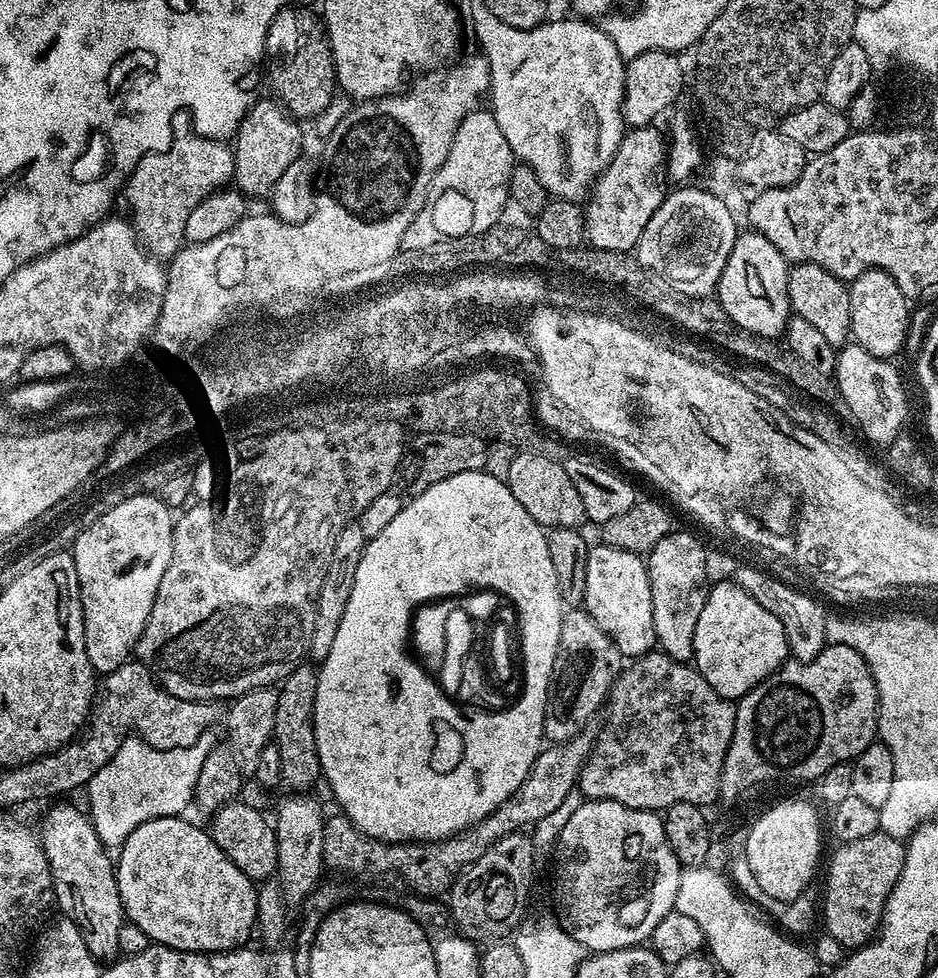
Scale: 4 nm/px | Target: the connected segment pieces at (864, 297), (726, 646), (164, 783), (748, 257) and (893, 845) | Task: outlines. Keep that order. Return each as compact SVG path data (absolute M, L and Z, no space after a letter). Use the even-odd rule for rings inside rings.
M872 268L864 272L857 280L851 281L850 322L852 323L851 339L860 344L875 356L896 358L905 347L910 319L910 302L898 290L898 282L890 278L881 268Z
M735 582L709 587L702 614L698 614L698 630L694 630L694 667L718 694L729 698L746 695L789 656L788 635L766 606L758 606L750 593Z
M211 731L204 732L198 742L171 750L151 748L139 738L121 739L108 764L102 766L86 785L86 812L105 848L119 849L126 837L147 820L180 816L187 804L189 807L198 770L202 770L202 762L206 762L206 754L210 754L214 746L212 735Z
M755 230L741 231L734 242L734 250L722 270L722 278L715 295L720 305L740 328L756 336L776 338L788 326L790 305L788 302L789 261L766 237Z
M879 831L870 834L870 838L858 838L858 842L850 842L849 844L840 844L837 847L837 852L833 854L832 861L828 864L828 885L825 886L824 892L822 888L822 924L825 924L827 935L838 938L841 949L855 950L864 947L879 933L880 922L884 919L884 907L890 898L890 894L894 890L894 886L898 882L898 878L902 874L902 866L904 865L904 853L906 851L905 845L899 840L895 840L890 834Z

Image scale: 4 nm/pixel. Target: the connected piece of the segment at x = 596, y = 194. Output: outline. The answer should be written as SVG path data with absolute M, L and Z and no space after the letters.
M656 126L634 128L625 131L621 144L605 170L591 187L590 195L583 205L584 234L587 243L596 250L614 250L631 253L636 243L642 238L642 230L646 230L646 222L654 218L658 206L664 201L666 188L660 185L660 172L666 160L666 136Z

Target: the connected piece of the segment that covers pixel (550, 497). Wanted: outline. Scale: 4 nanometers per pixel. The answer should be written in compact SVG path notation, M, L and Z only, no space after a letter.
M521 450L510 462L506 485L510 496L518 498L519 511L524 511L544 530L585 527L588 515L586 506L582 506L582 494L578 494L574 482L570 482L570 474L566 474L563 463L543 457L540 453Z

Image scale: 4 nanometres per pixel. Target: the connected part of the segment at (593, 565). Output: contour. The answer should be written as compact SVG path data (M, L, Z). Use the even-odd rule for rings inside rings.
M599 547L588 549L583 611L588 612L590 618L594 618L598 627L611 638L621 657L642 657L657 647L648 565L633 552Z

